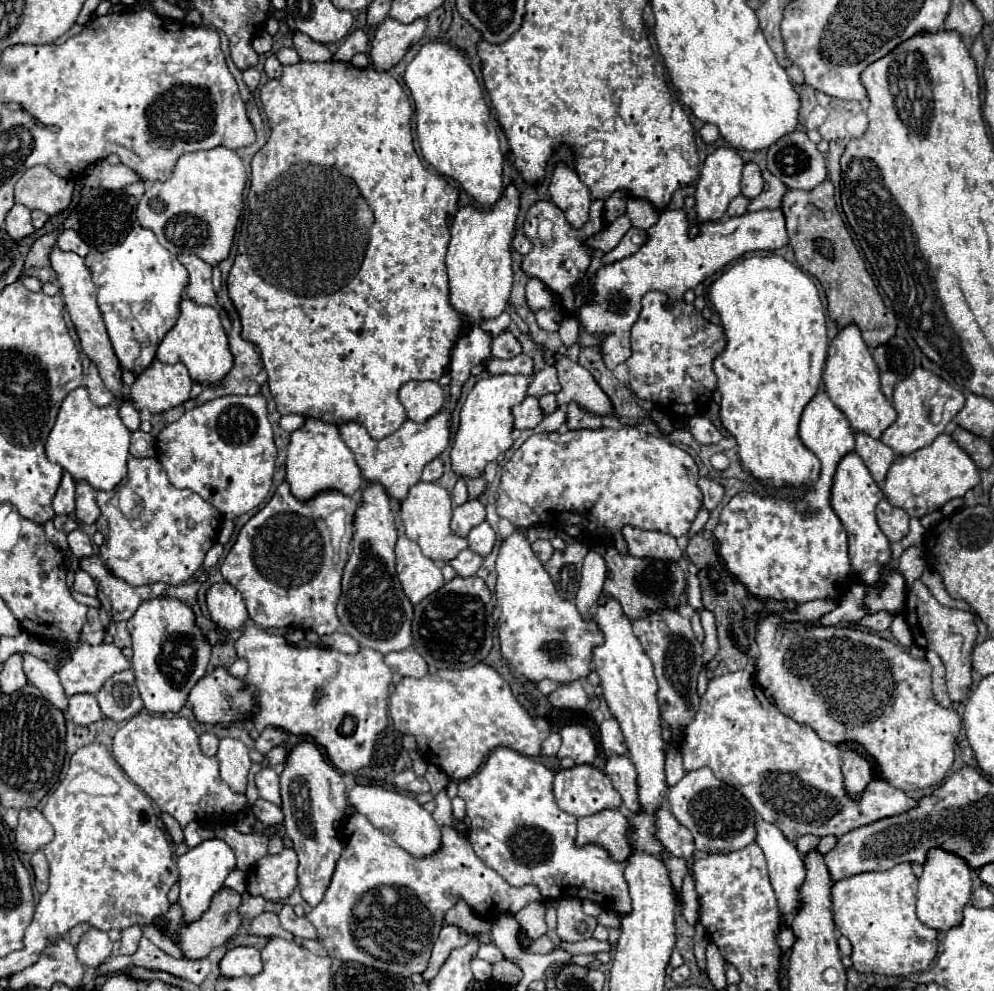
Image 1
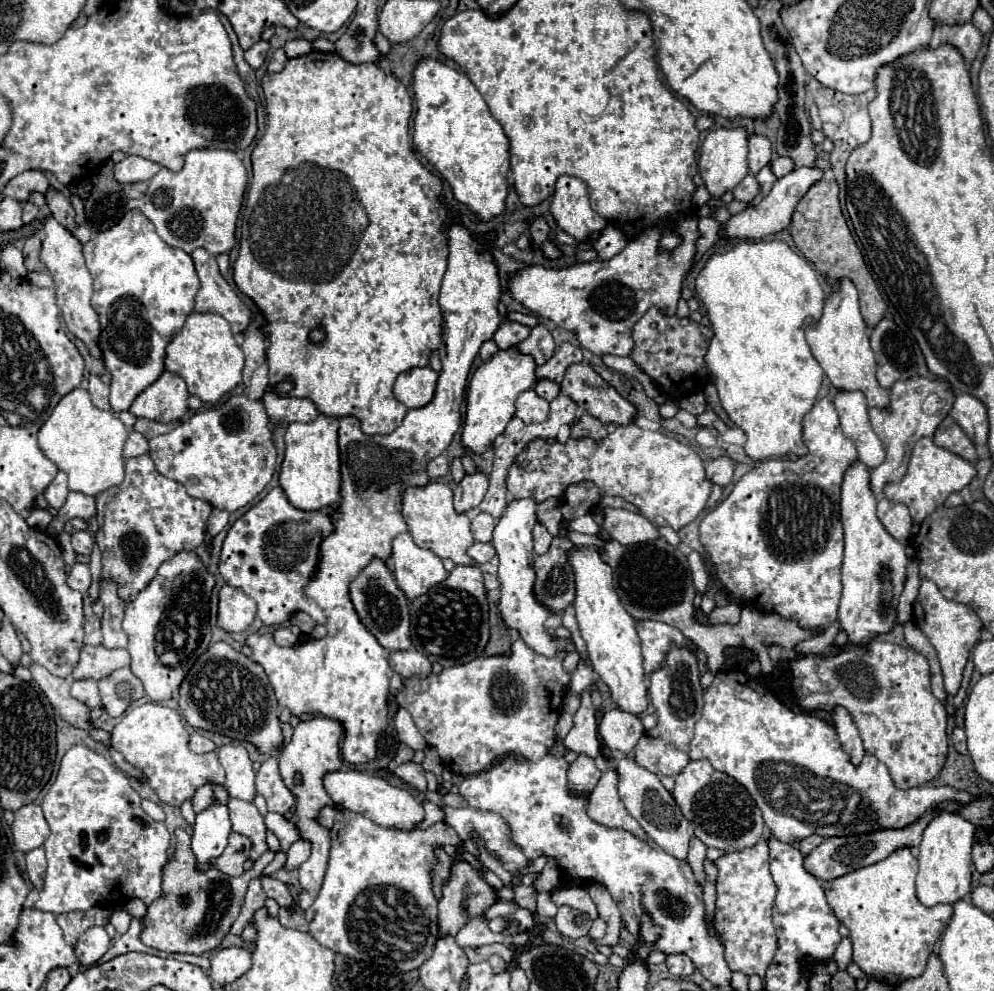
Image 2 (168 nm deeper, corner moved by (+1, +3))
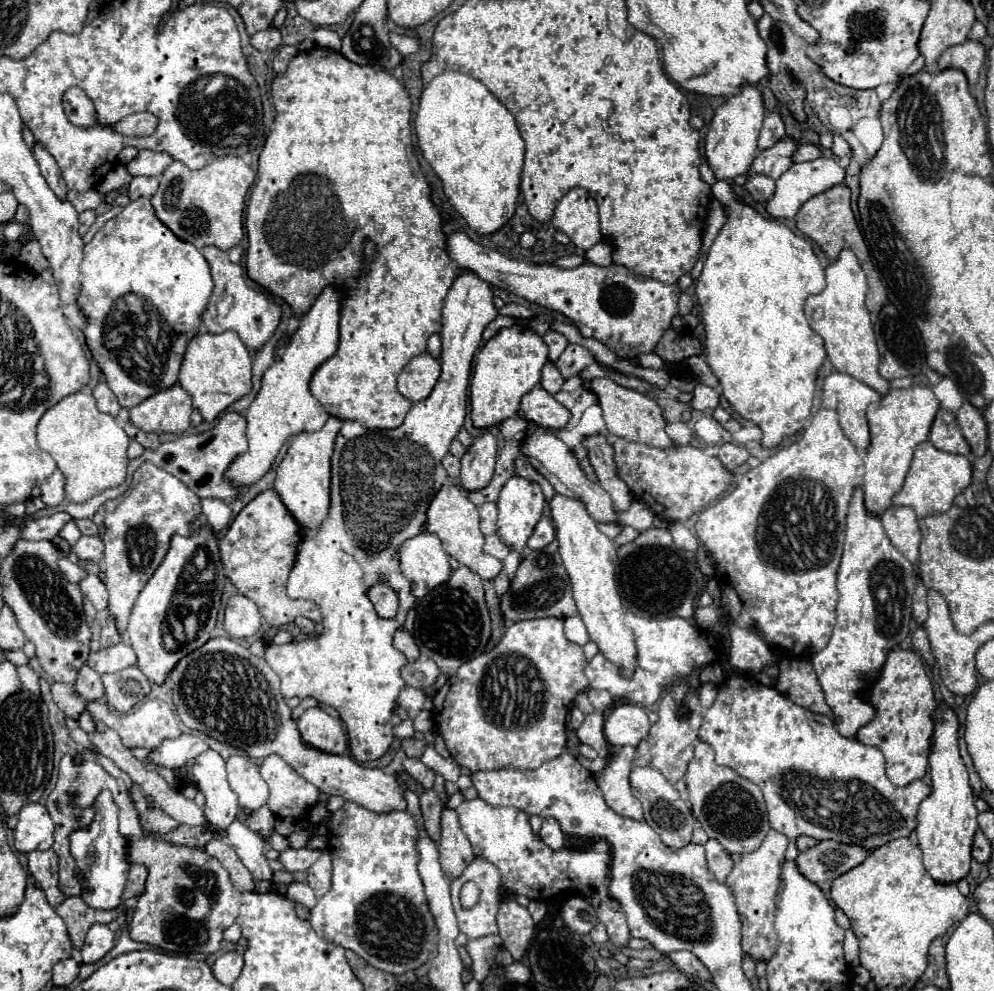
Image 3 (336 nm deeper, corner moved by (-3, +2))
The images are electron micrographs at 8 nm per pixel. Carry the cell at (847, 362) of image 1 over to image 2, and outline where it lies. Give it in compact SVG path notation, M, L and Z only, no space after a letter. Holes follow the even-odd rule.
M842 280L840 288L832 292L832 296L824 304L824 314L818 324L806 322L806 340L810 344L810 350L818 364L822 366L824 374L830 378L832 386L836 390L854 392L860 390L866 396L868 408L886 408L890 404L890 394L884 390L876 380L876 360L874 352L868 344L868 332L866 324L860 316L858 308L858 292L850 280Z

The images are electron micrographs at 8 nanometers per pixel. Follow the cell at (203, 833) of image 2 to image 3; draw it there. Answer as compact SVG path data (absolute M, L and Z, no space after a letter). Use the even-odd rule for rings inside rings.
M214 749L200 753L192 765L192 779L206 795L204 813L210 823L210 829L224 831L236 819L240 807L236 793L232 793L228 785L226 765L220 753L216 753Z

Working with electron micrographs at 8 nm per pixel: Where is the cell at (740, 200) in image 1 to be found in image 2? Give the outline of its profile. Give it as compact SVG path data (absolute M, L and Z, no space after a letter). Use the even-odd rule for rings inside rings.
M748 174L748 176L746 176L746 178L732 190L732 194L734 194L734 200L752 202L752 198L758 194L758 190L760 190L758 180L756 180L752 174Z

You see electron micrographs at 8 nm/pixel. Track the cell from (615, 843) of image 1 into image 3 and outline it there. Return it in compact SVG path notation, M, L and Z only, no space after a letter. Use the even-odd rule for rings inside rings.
M626 745L618 751L618 755L608 761L608 765L596 775L596 783L604 793L604 799L608 807L612 807L618 815L642 819L642 805L632 795L630 789L630 771L632 771L632 759L634 759L634 747Z

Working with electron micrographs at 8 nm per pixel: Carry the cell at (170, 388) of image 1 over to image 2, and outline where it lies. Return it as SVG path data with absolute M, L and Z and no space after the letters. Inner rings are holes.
M164 370L160 378L138 394L130 412L138 418L172 422L188 410L188 388L182 376Z

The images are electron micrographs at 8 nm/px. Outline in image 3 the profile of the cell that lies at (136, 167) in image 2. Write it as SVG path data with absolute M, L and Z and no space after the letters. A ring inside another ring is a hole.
M142 149L126 167L128 167L130 175L134 175L134 177L136 175L160 175L172 161L174 159L168 153L156 153L156 151Z

